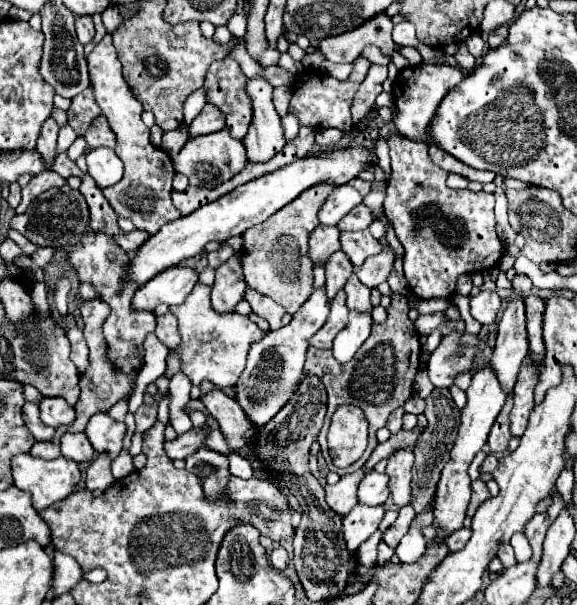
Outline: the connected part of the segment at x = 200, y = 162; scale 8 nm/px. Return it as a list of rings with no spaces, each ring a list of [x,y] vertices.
[[[228,128],[218,130],[214,134],[204,134],[200,138],[190,138],[180,154],[174,158],[176,172],[184,174],[190,180],[190,186],[202,186],[202,188],[216,188],[222,182],[230,180],[232,174],[240,172],[246,166],[244,156],[244,144],[240,140],[234,140],[228,132]]]

